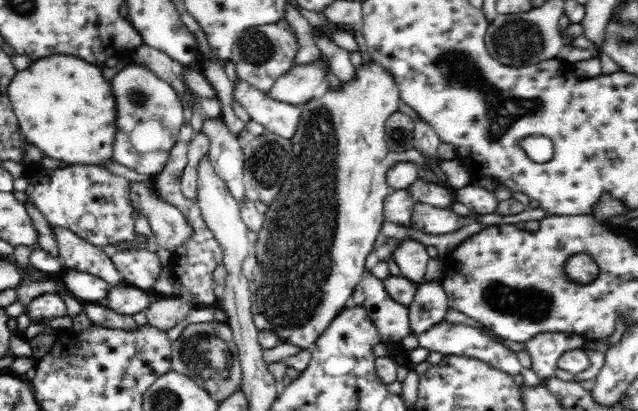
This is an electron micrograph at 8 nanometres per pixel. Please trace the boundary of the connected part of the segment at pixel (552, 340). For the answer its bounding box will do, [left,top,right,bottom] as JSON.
[526,332,584,386]

